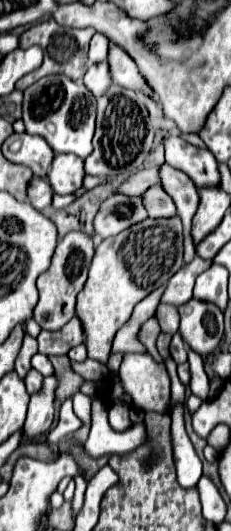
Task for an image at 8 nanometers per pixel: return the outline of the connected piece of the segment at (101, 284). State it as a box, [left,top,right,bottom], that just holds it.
[76,216,182,364]

